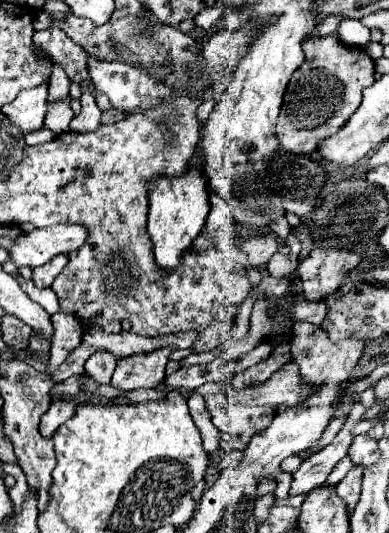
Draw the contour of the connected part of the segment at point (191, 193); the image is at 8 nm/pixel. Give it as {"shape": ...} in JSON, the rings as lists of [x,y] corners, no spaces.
{"shape":[[[187,166],[183,176],[155,176],[149,186],[149,216],[147,216],[147,232],[153,240],[153,252],[157,266],[163,270],[173,270],[179,266],[183,252],[191,246],[191,242],[199,236],[205,226],[205,218],[209,214],[209,190],[207,180],[199,168]]]}

